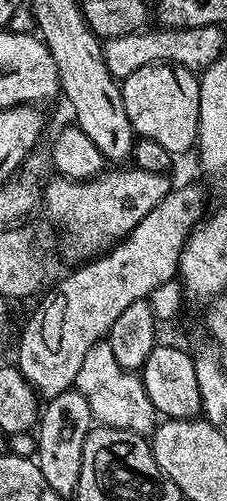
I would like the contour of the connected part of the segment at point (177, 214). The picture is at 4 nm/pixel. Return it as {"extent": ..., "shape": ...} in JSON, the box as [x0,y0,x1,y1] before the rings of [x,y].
{"extent":[17,186,205,400],"shape":[[[176,186],[172,191],[167,194],[161,201],[161,205],[157,205],[157,209],[152,209],[150,213],[145,213],[145,217],[141,217],[141,221],[135,226],[135,228],[125,236],[124,239],[119,240],[114,247],[109,251],[103,252],[102,255],[84,262],[82,265],[76,266],[75,271],[68,270],[66,274],[60,278],[59,282],[55,284],[54,288],[48,290],[46,294],[42,296],[43,304],[36,309],[31,315],[31,320],[27,323],[27,328],[23,331],[23,336],[19,339],[19,360],[17,360],[17,366],[19,372],[25,377],[27,384],[35,390],[36,395],[42,397],[44,400],[57,397],[57,393],[65,393],[72,390],[75,385],[75,378],[77,373],[81,369],[81,361],[85,361],[85,353],[97,343],[104,342],[107,334],[113,329],[113,321],[117,321],[117,317],[121,317],[121,313],[129,305],[133,305],[133,301],[141,301],[151,296],[153,291],[158,286],[165,285],[166,282],[174,280],[179,270],[179,258],[181,257],[181,249],[185,245],[185,241],[190,237],[191,230],[199,224],[200,219],[205,214],[205,203],[203,207],[203,191],[199,187],[179,187]]]}

